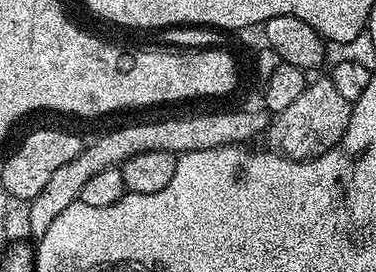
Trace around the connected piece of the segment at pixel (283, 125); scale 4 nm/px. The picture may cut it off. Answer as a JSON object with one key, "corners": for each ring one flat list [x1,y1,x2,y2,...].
{"corners":[[330,78,312,79,294,102,285,106,285,110,274,113,265,129,266,147,280,156,288,156,290,160,316,160,341,142,349,126,351,106,352,101,334,89]]}

